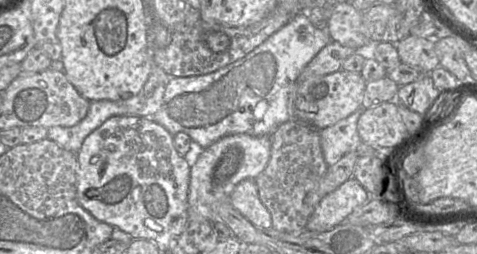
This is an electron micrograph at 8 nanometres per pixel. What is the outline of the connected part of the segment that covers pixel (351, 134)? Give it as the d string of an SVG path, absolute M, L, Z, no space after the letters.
M361 105L345 119L319 130L321 149L328 166L334 165L345 154L355 151L361 144L357 121L366 109Z

